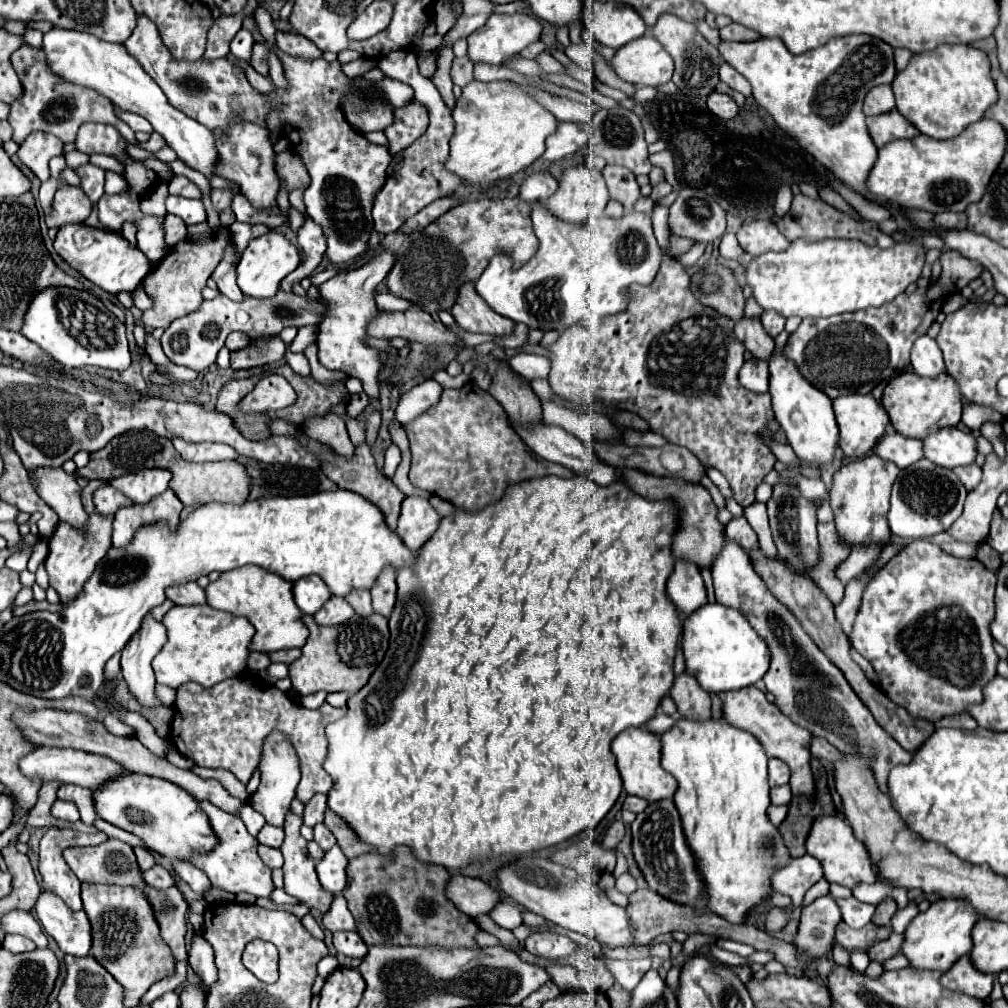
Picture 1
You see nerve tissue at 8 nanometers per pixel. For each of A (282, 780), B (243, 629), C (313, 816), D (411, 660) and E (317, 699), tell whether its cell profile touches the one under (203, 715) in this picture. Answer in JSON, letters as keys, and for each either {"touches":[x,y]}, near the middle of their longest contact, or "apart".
{"A":{"touches":[293,749]},"B":{"touches":[211,686]},"C":{"touches":[315,794]},"D":{"touches":[327,748]},"E":{"touches":[309,708]}}

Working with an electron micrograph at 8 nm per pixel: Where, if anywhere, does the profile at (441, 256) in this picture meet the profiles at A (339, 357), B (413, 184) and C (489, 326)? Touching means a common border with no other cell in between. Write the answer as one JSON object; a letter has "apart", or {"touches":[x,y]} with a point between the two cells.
{"A":{"touches":[393,264]},"B":{"touches":[389,232]},"C":{"touches":[456,293]}}

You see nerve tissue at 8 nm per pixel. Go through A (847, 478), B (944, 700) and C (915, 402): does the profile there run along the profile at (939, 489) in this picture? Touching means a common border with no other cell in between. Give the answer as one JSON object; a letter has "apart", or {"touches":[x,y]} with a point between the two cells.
{"A":{"touches":[889,505]},"B":{"touches":[919,538]},"C":"apart"}

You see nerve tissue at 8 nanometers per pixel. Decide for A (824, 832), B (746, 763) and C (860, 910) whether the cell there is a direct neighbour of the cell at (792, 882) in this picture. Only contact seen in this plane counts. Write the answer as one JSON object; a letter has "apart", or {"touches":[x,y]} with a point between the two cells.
{"A":{"touches":[819,861]},"B":{"touches":[775,873]},"C":"apart"}

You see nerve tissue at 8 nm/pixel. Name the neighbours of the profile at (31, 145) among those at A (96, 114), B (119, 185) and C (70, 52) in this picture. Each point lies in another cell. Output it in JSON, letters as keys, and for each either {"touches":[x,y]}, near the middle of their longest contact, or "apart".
{"A":{"touches":[45,133]},"B":"apart","C":"apart"}

